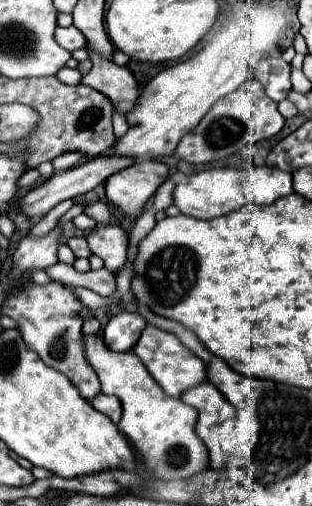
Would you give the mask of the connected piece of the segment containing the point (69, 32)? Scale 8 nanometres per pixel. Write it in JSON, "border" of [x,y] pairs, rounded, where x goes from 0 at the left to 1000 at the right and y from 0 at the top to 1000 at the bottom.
{"border":[[[244,51],[179,55],[173,79],[179,79],[199,95],[212,95],[212,99],[224,99],[224,103],[231,103],[231,99],[250,99],[250,95],[269,95],[269,87],[276,87],[269,67],[263,67]]]}

